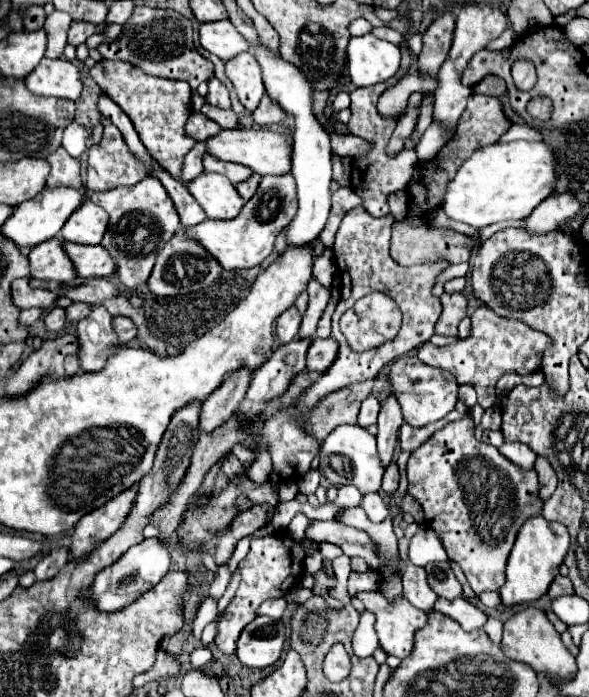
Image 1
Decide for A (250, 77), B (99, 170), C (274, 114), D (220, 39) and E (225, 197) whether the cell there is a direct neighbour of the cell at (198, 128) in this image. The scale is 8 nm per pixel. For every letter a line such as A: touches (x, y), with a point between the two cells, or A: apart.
A: apart
B: apart
C: apart
D: apart
E: apart

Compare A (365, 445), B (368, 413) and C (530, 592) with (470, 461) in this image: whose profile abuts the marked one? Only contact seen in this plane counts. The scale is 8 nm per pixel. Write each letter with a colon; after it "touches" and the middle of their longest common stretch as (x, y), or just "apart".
A: apart
B: apart
C: touches (512, 548)

